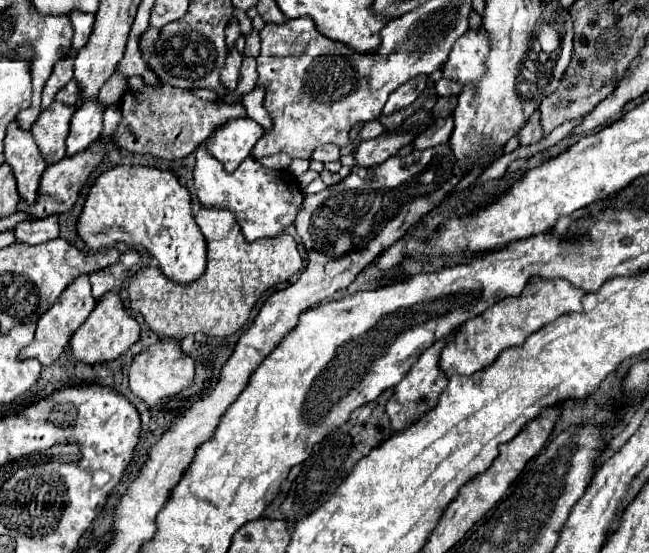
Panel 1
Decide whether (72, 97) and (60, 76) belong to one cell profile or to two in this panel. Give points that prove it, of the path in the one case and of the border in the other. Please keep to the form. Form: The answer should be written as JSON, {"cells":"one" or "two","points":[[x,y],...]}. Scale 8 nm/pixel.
{"cells":"two","points":[[55,101],[54,97],[56,96],[56,93],[58,91],[61,91],[74,78]]}

